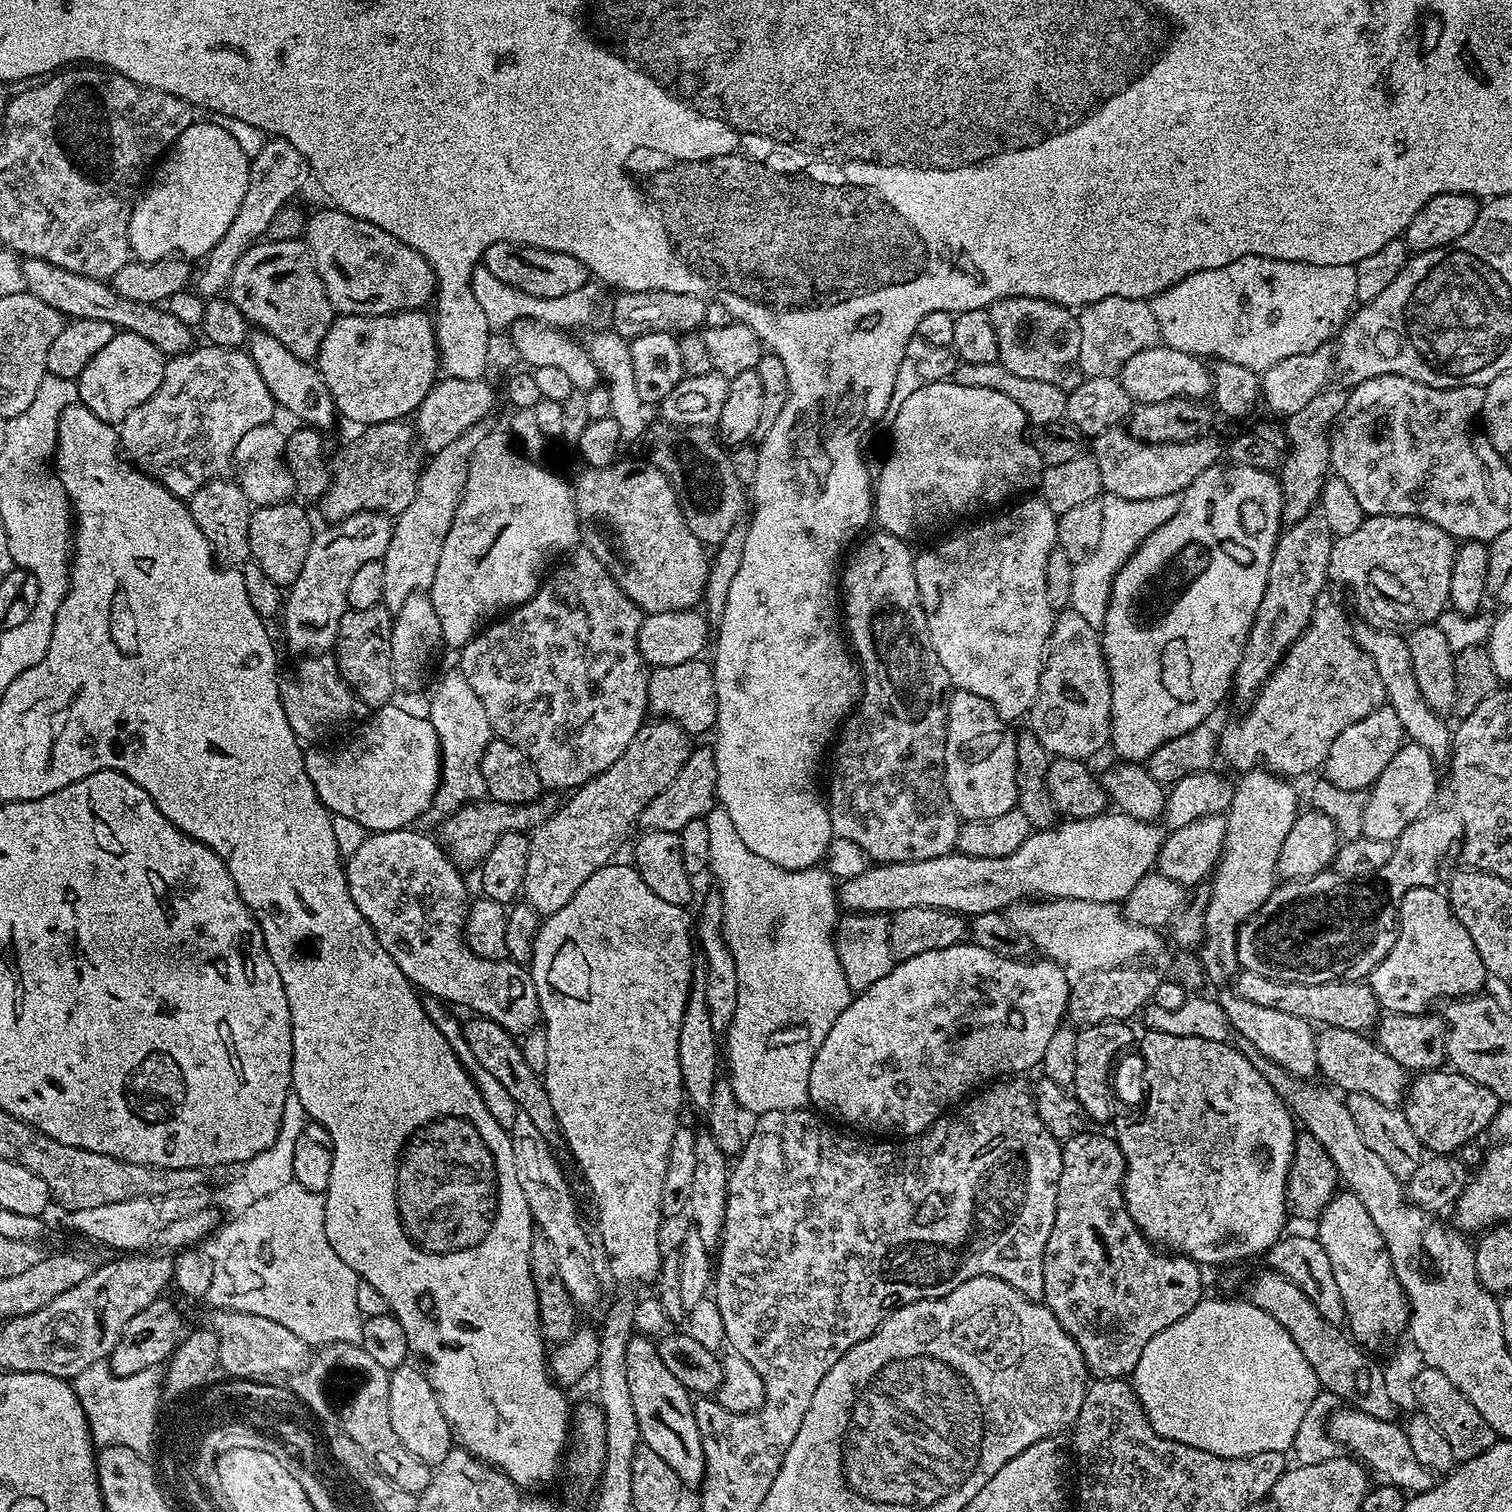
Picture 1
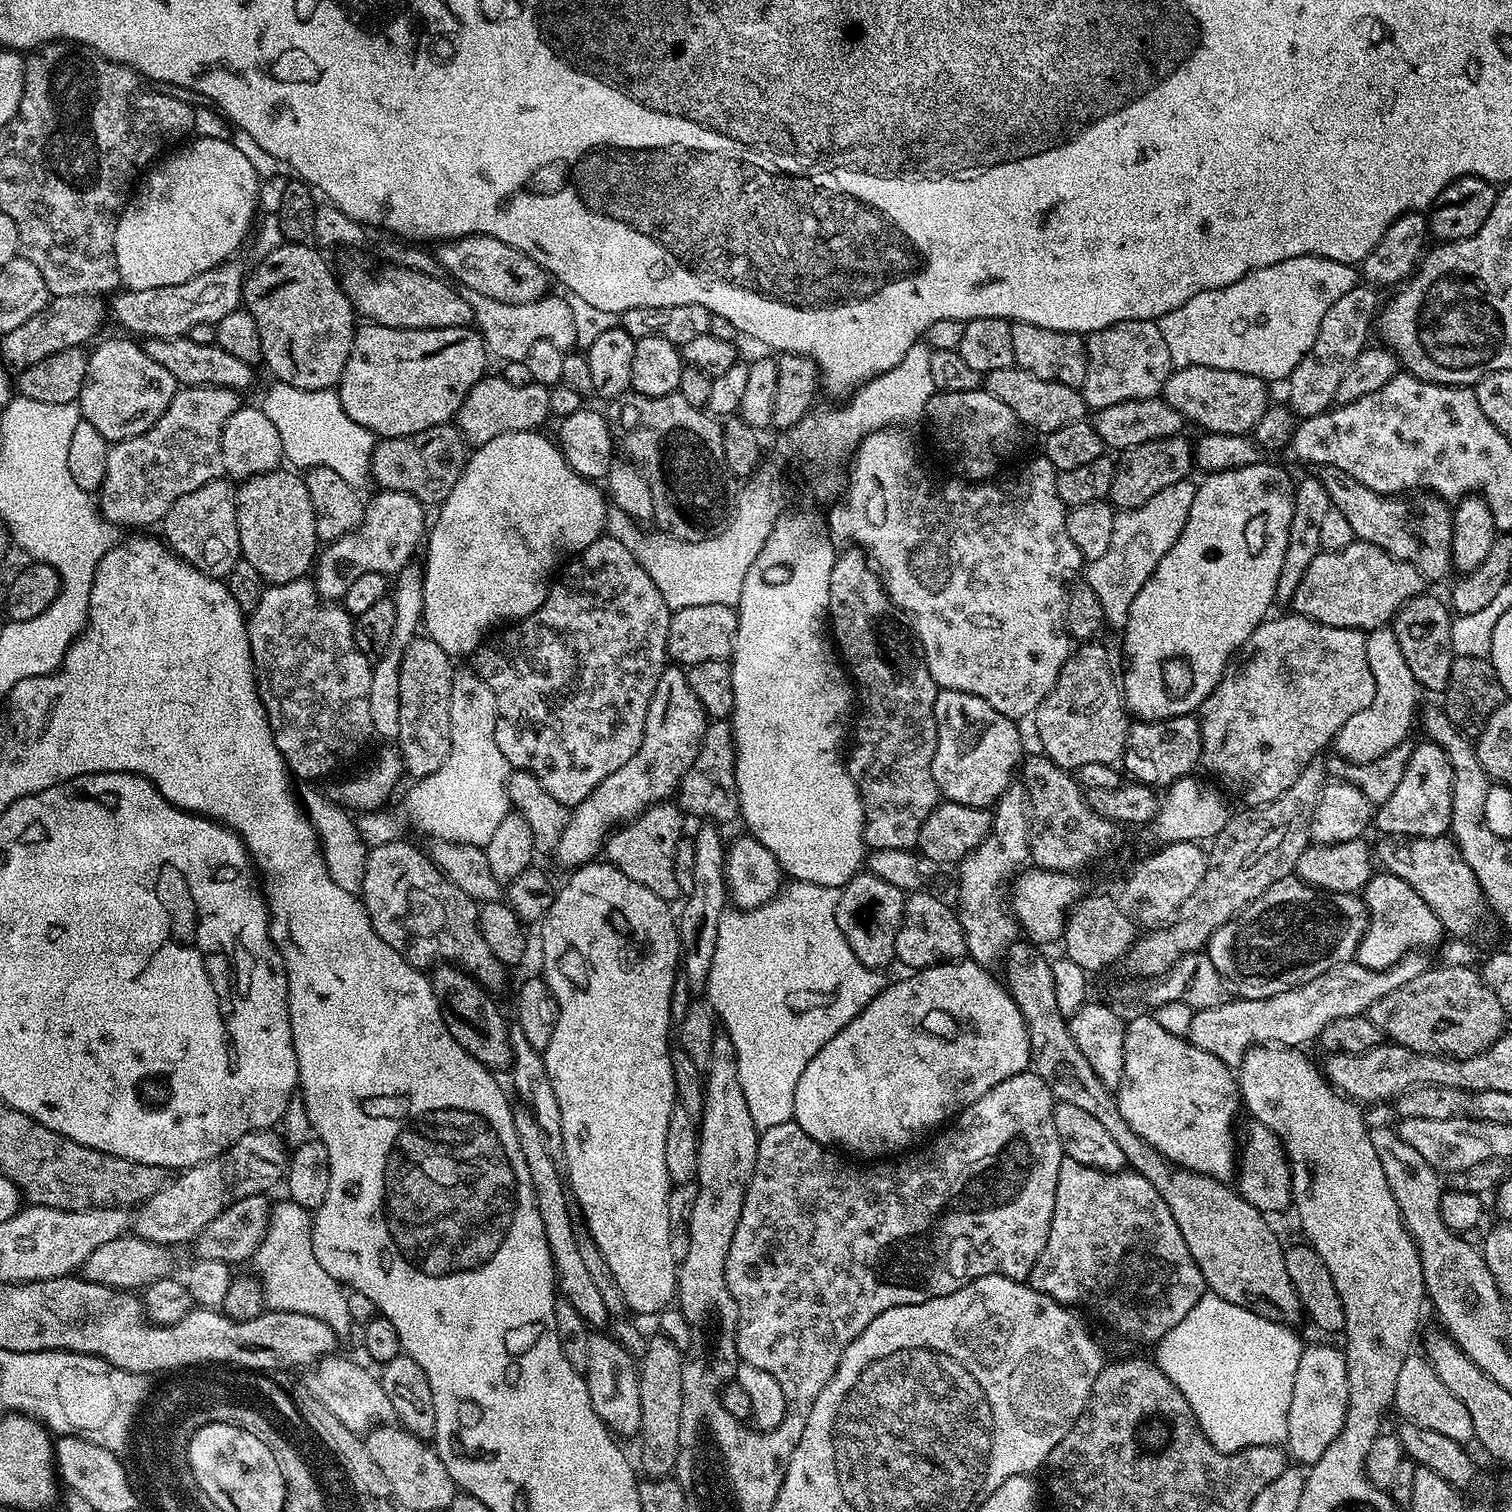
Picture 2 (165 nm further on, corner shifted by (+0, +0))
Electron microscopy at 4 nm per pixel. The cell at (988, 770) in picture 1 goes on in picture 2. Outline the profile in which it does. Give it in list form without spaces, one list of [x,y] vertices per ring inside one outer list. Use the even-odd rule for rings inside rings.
[[[949,688],[937,691],[934,714],[938,746],[934,750],[932,777],[941,797],[962,806],[991,809],[1013,783],[1014,773],[1025,755],[1021,725],[998,714],[990,702]]]

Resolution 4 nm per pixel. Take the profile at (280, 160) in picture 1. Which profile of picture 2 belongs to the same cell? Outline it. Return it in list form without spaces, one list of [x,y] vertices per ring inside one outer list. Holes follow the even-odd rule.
[[[225,262],[178,286],[121,291],[111,297],[110,316],[122,327],[129,328],[133,332],[129,333],[136,338],[169,340],[175,336],[187,336],[192,326],[202,323],[216,325],[219,320],[226,318],[226,314],[237,311],[242,304],[245,279],[245,269],[240,269],[236,262]]]

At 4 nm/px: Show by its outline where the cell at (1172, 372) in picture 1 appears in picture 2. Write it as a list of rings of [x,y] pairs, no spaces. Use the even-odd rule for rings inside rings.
[[[1186,366],[1185,368],[1176,368],[1168,375],[1164,383],[1162,398],[1171,408],[1178,410],[1178,414],[1182,414],[1189,425],[1197,424],[1198,427],[1204,428],[1200,430],[1205,433],[1221,432],[1222,434],[1242,436],[1251,433],[1258,418],[1262,418],[1262,414],[1266,414],[1270,403],[1268,388],[1269,385],[1265,381],[1250,374],[1242,374],[1234,370],[1218,370],[1210,366]]]

